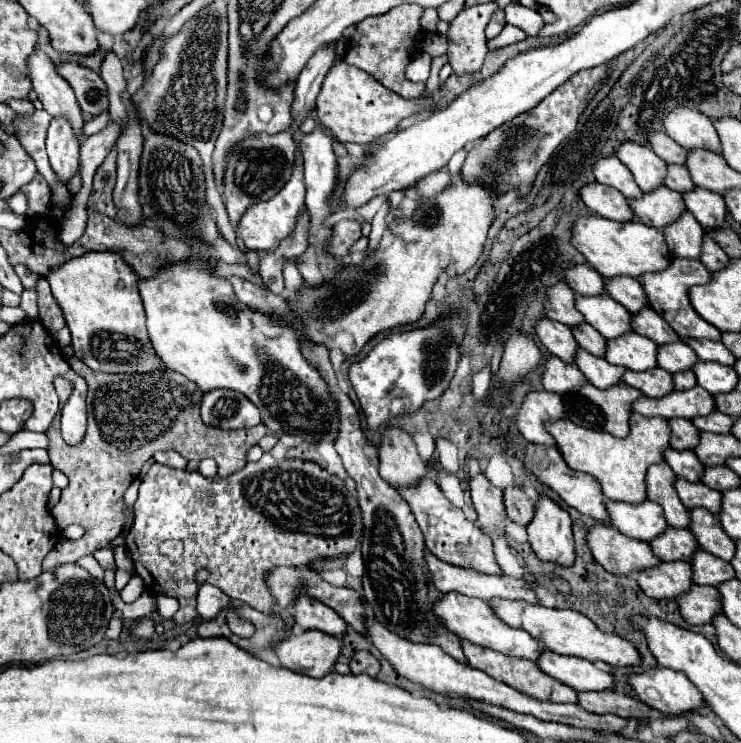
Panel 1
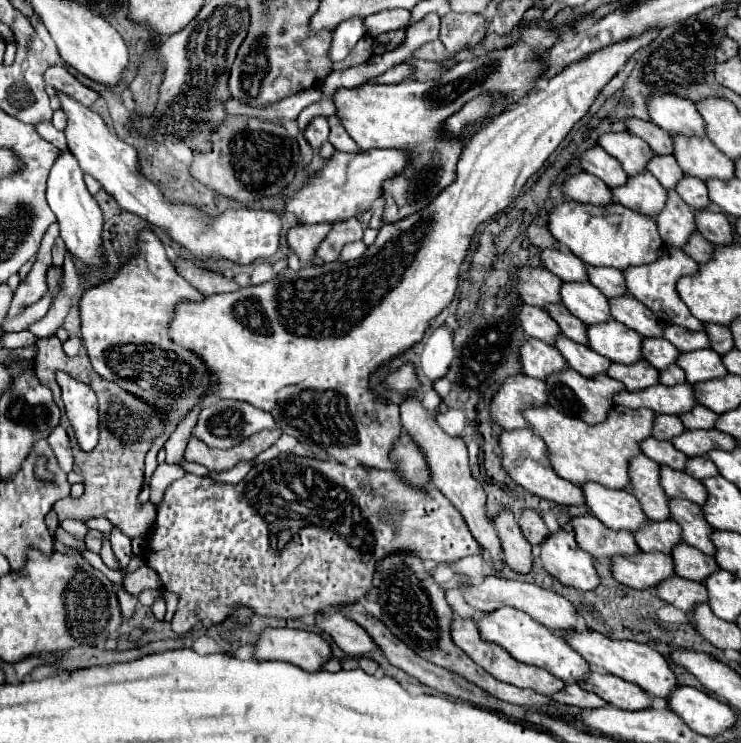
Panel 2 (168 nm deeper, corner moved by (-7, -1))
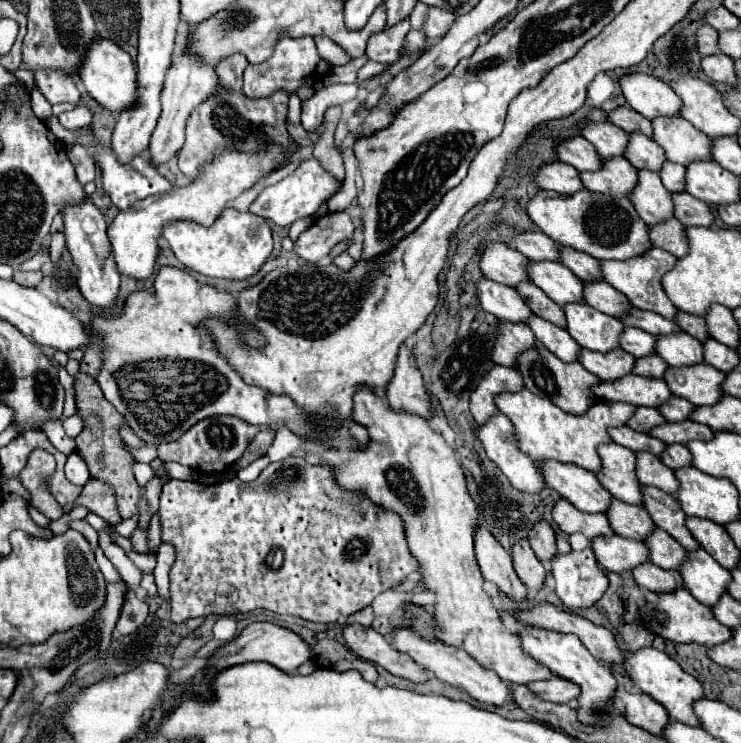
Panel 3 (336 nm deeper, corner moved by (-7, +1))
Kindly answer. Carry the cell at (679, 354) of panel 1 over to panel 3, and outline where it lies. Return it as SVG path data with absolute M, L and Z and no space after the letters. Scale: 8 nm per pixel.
M627 327L621 335L621 349L631 353L633 357L649 357L655 355L657 349L657 337L649 335L647 331L641 331L637 327Z

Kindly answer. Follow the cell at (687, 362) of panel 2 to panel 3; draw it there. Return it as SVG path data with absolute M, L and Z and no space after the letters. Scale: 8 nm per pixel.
M689 333L657 337L657 355L671 367L691 367L703 361L703 345Z

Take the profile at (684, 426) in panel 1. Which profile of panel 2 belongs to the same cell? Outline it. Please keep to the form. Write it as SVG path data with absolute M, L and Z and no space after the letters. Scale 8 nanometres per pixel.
M655 415L655 423L653 423L653 437L655 439L671 441L673 437L681 435L683 431L685 431L685 427L681 425L679 417L673 417L673 415Z

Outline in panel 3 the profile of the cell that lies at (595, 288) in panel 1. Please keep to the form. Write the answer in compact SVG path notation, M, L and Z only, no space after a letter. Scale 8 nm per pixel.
M527 231L513 239L513 247L531 261L559 261L561 247L541 231Z

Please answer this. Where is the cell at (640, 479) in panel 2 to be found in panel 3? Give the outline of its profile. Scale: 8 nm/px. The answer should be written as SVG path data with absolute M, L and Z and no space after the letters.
M609 443L599 447L603 469L597 473L597 479L607 487L617 499L631 505L641 505L641 481L637 479L637 455L635 451Z

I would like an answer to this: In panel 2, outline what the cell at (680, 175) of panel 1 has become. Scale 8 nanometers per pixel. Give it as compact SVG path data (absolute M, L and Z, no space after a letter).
M655 155L649 163L647 163L647 171L655 175L655 179L665 187L665 189L673 189L677 185L677 181L685 175L681 171L681 167L677 165L673 155Z

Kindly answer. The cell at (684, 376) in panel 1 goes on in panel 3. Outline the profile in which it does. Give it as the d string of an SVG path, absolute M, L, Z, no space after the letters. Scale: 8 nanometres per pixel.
M649 355L649 357L637 359L633 373L635 373L635 375L643 375L643 377L663 379L663 375L665 375L667 369L669 369L669 365L667 365L659 355Z

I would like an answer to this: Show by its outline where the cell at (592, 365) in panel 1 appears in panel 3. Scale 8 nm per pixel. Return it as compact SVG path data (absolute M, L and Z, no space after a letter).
M533 315L529 319L529 327L533 329L539 343L545 345L551 353L555 353L561 361L565 361L565 363L579 361L581 347L577 347L577 343L573 343L573 339L569 339L569 333L565 329L561 329L537 315Z

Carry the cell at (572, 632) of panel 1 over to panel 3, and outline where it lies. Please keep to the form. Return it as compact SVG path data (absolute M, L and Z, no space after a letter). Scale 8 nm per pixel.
M643 647L643 649L637 649L633 653L625 653L623 671L625 671L625 675L629 675L629 679L631 679L631 683L635 687L639 687L643 693L647 693L657 703L661 703L667 709L671 719L687 723L687 725L695 725L695 727L699 725L691 705L693 705L693 701L703 697L703 687L701 687L701 683L695 677L685 673L679 667L679 663L673 661L667 653L657 651L653 647Z

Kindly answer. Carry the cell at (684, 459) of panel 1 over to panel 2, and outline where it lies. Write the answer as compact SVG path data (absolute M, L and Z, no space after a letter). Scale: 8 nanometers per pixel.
M647 437L645 441L641 441L641 451L643 455L649 455L659 465L669 465L671 469L679 469L679 471L683 471L683 465L687 459L687 455L677 451L669 441L659 441L653 437Z

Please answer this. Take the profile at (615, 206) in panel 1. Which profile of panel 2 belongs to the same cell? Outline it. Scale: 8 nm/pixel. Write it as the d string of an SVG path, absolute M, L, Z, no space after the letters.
M577 173L577 175L569 175L563 183L561 183L561 191L579 203L593 203L593 205L609 205L613 203L613 199L609 197L609 187L589 175L589 173Z

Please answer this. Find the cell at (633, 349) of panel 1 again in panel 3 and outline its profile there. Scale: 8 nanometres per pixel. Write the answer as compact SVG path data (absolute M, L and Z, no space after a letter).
M567 305L563 311L567 317L567 331L581 347L599 353L619 349L621 331L625 329L619 319L589 305Z

